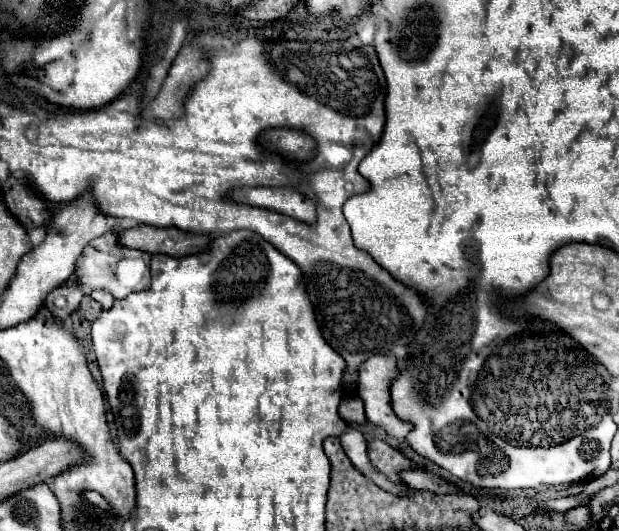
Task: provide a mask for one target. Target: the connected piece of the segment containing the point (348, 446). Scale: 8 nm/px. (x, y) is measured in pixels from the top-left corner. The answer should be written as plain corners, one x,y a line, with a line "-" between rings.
346,427
346,431
340,435
340,443
346,451
346,455
350,457
350,461
354,463
356,469
360,469
368,479
372,479
378,487
390,491
390,493
402,493
404,489
400,485
394,485
392,481
388,481
382,473
378,473
370,461
368,461
368,455
366,455
366,439
364,435
358,431
358,429
352,429
352,427

